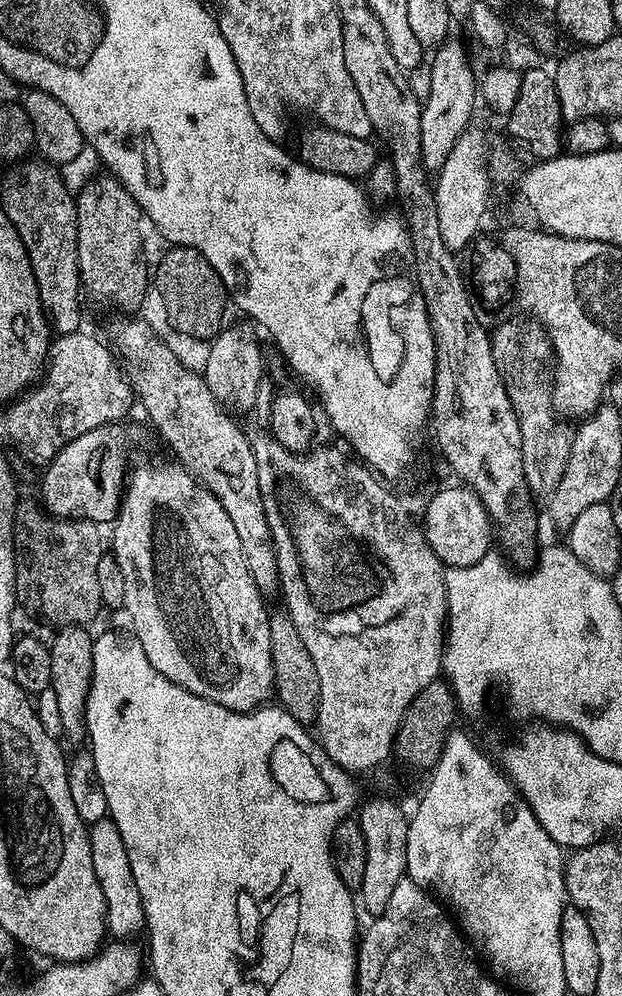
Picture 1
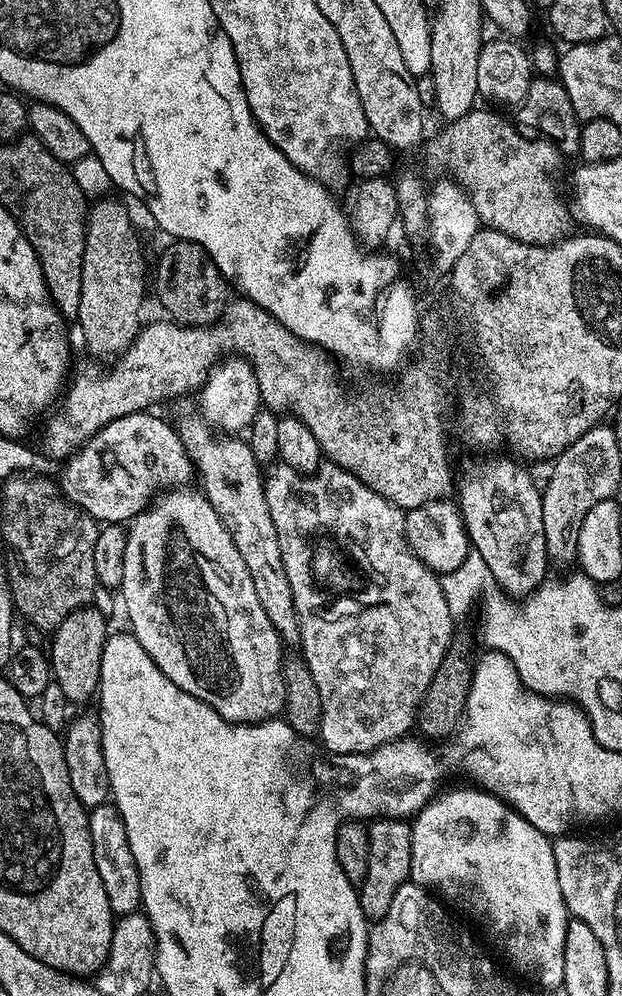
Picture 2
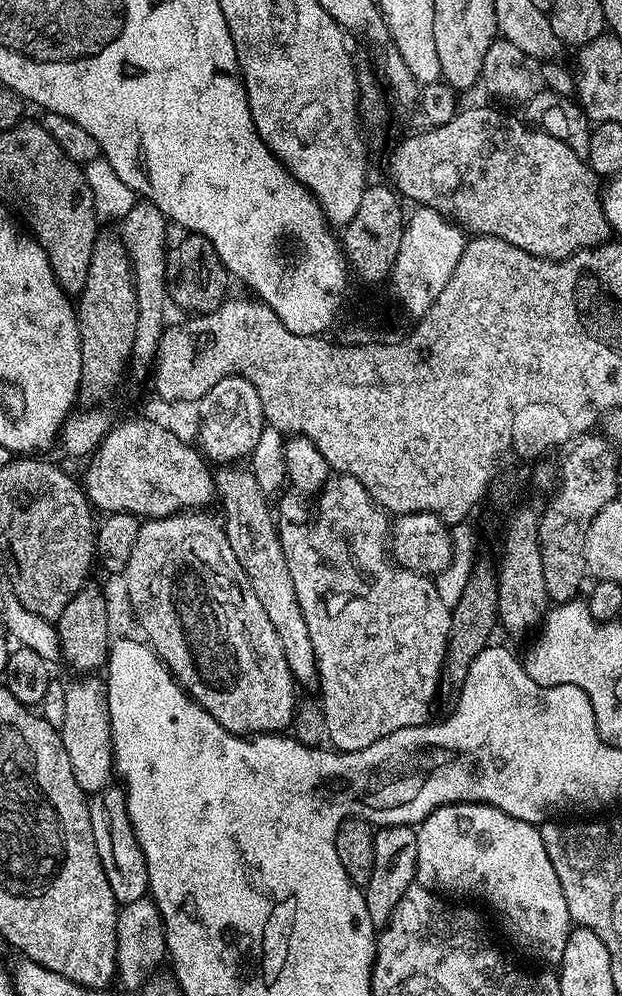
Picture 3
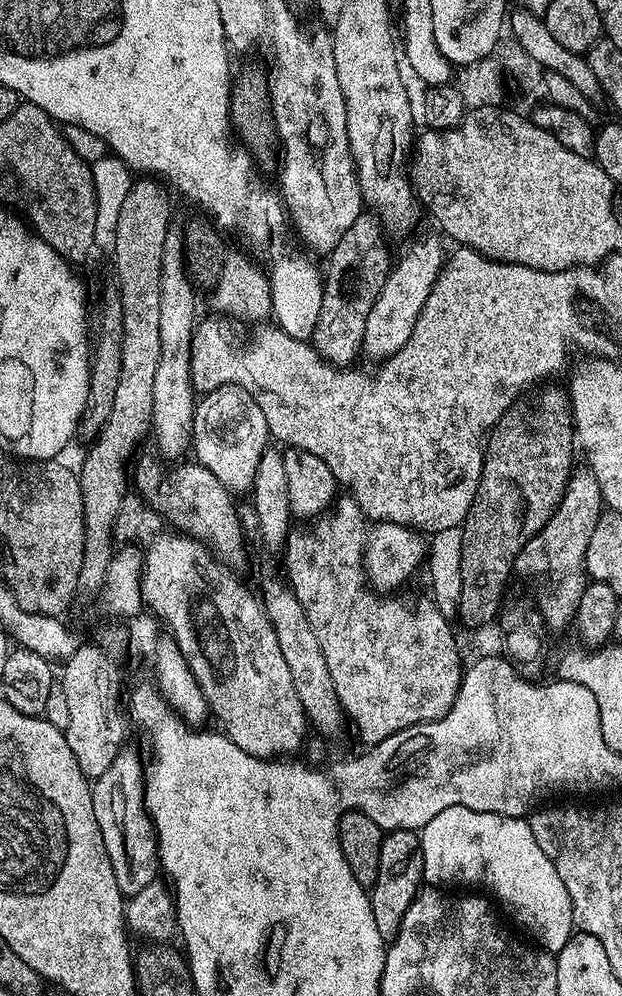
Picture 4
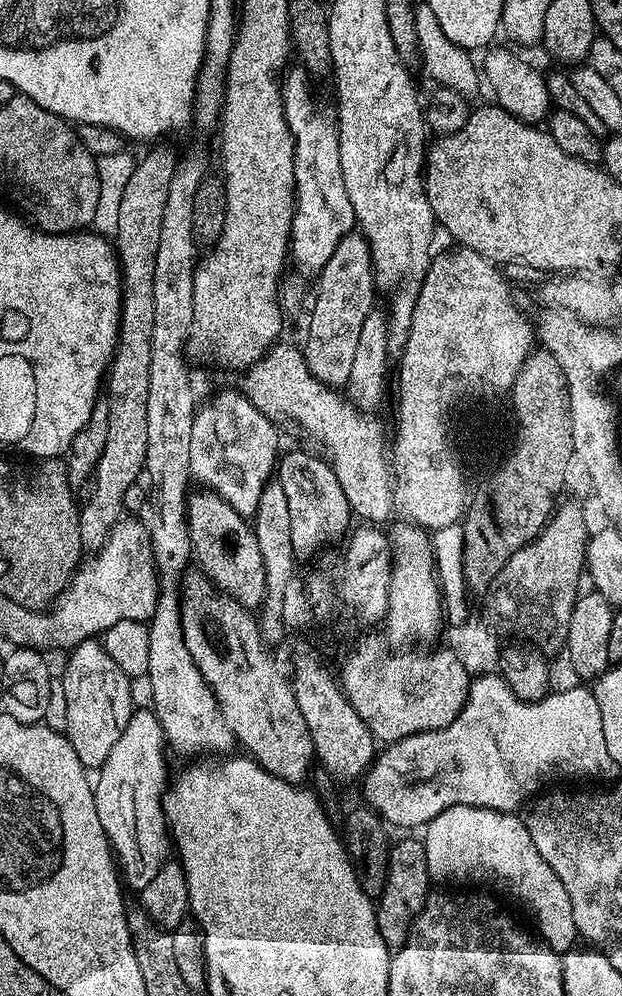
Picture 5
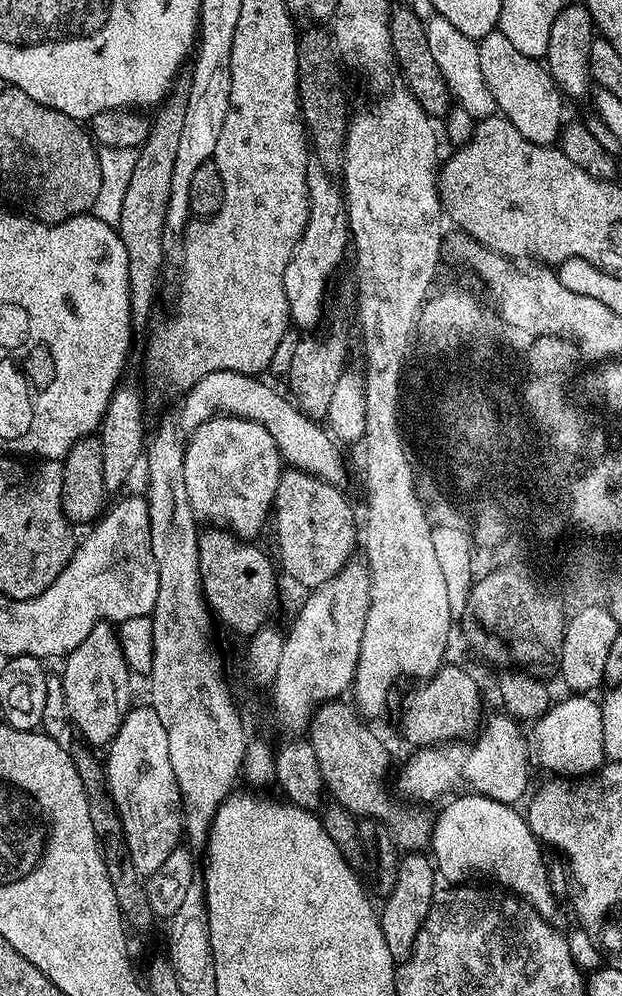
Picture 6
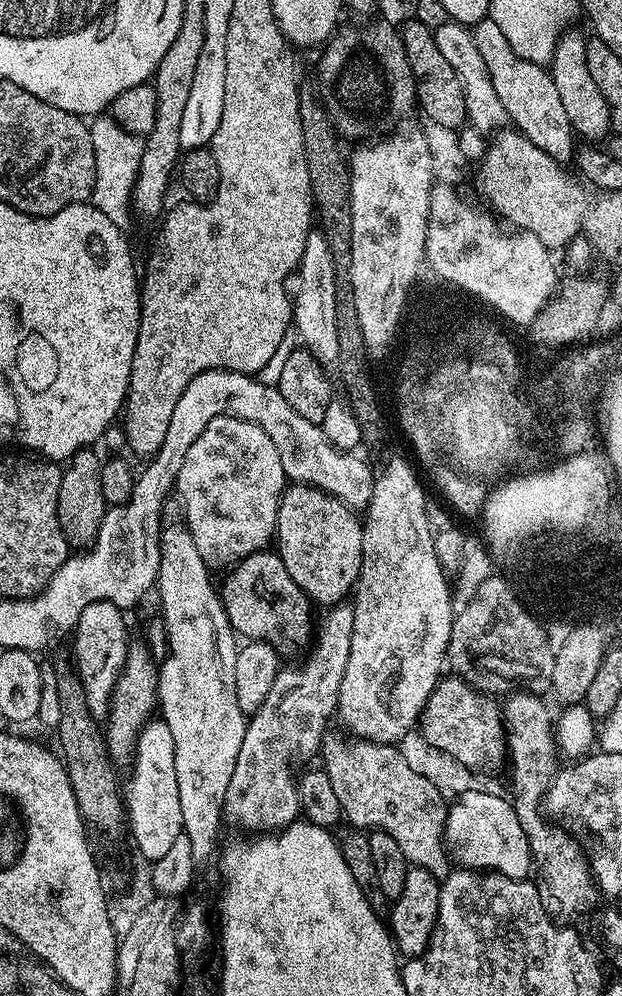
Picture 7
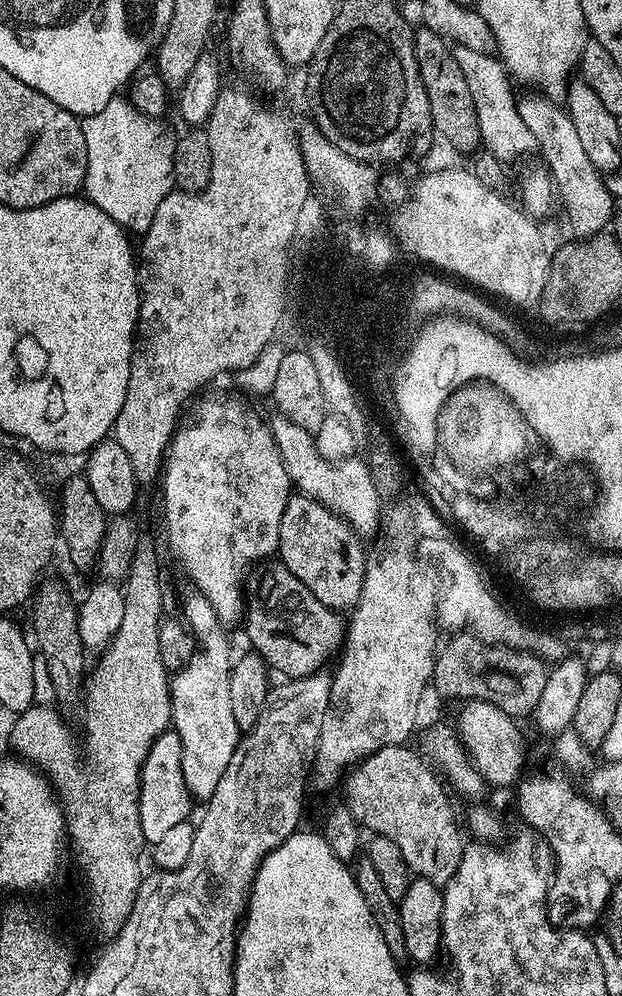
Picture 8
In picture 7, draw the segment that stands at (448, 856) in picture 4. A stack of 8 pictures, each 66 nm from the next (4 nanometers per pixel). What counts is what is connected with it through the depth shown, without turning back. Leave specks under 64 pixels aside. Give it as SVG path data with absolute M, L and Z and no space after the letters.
M464 792L456 801L451 801L448 820L444 824L444 842L451 859L461 868L498 872L506 878L515 880L529 879L534 868L534 857L528 839L522 830L522 822L518 822L518 814L512 808L511 799L504 797L503 800L492 792Z

